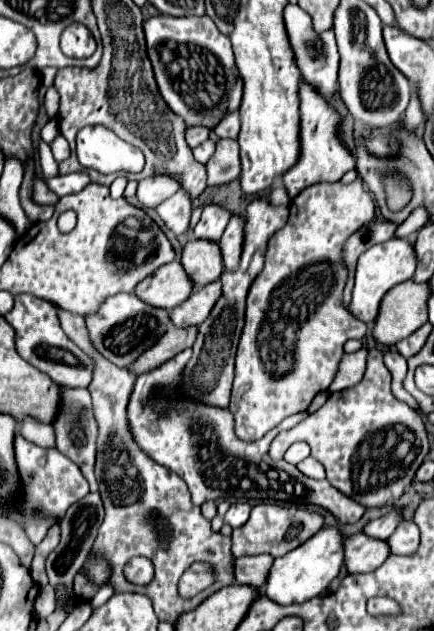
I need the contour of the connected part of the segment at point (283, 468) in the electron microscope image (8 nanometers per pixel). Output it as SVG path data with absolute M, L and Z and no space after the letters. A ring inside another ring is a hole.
M191 348L183 350L177 354L173 360L165 362L161 368L155 368L151 372L145 372L143 376L137 376L135 380L135 390L129 400L127 416L129 416L129 426L131 434L137 440L137 444L161 466L177 472L197 506L201 506L207 500L217 500L217 498L255 498L255 500L281 500L289 502L295 506L319 506L331 512L339 522L343 524L355 524L365 508L335 490L327 480L311 480L303 476L295 466L287 462L275 462L269 458L269 446L273 438L283 432L293 428L297 422L301 422L307 412L293 414L285 418L277 428L273 428L269 434L265 434L257 442L243 442L235 436L233 432L233 414L227 408L207 408L205 404L187 404L187 400L175 398L177 406L167 412L167 416L159 416L149 404L151 392L159 392L159 388L167 388L167 384L179 384L179 376L183 374L183 368L187 360L191 358ZM155 422L155 434L151 432L151 424ZM267 470L277 470L277 472L287 472L289 476L267 476Z

